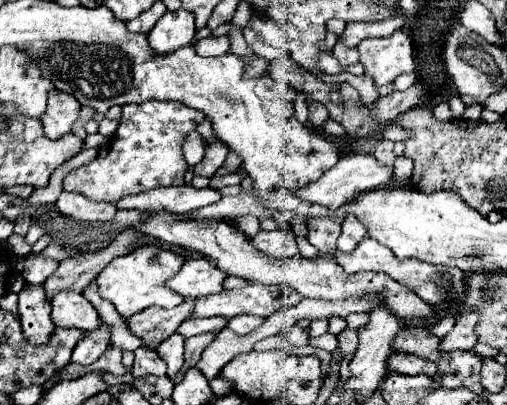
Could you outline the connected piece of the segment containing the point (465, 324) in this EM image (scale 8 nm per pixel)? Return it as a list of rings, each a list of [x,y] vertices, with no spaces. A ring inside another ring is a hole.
[[[468,312],[462,314],[456,320],[456,326],[442,338],[442,352],[452,352],[452,350],[472,350],[476,344],[476,334],[474,326],[478,322],[478,312]]]

